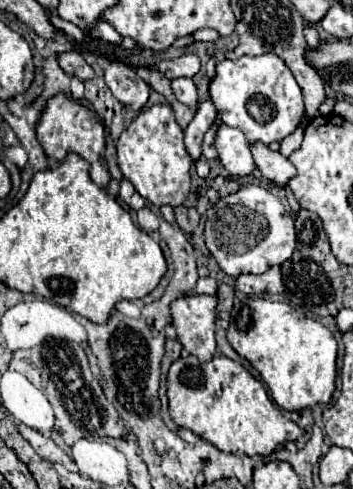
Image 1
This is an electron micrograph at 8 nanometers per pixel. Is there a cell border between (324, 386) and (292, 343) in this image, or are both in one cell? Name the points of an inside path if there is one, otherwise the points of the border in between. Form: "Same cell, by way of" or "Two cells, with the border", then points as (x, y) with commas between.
Same cell, by way of (317, 385)

